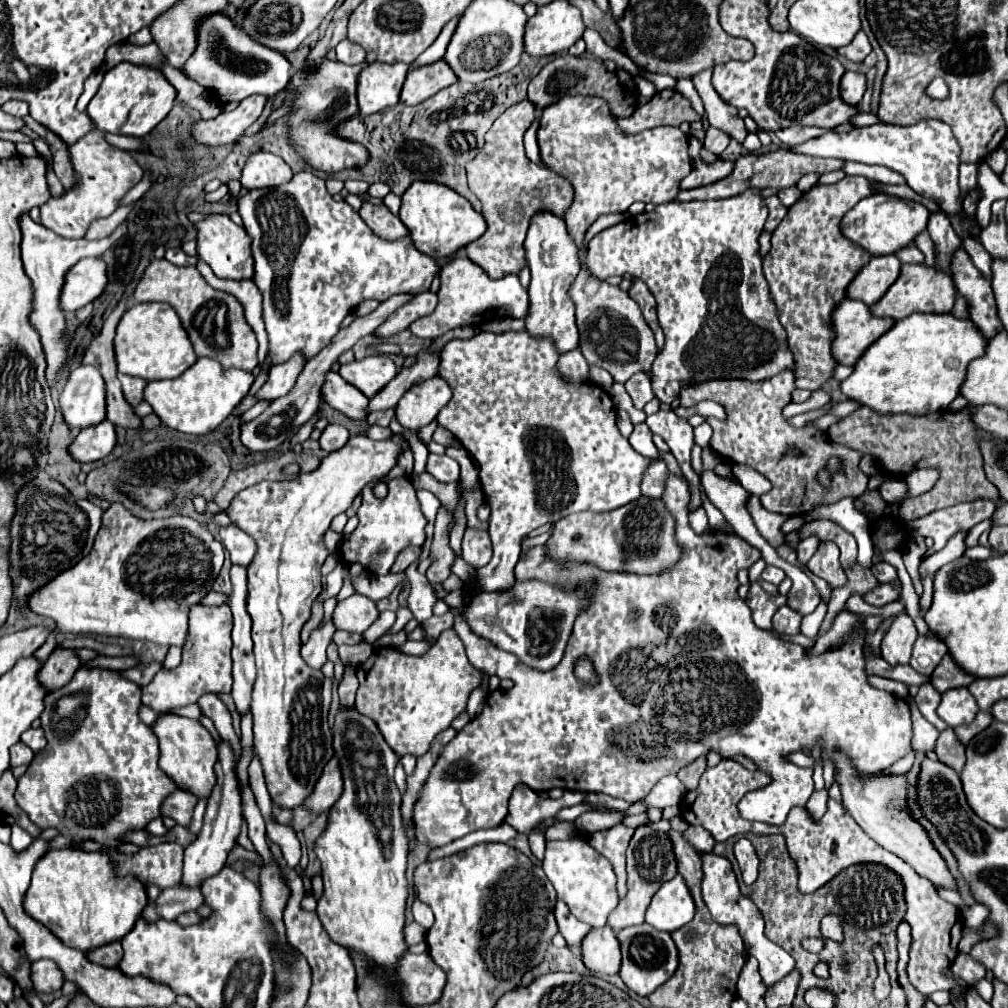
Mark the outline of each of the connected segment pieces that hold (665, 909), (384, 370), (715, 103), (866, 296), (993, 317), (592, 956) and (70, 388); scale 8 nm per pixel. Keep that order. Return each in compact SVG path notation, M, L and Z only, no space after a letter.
M680 874L662 884L646 912L646 922L662 932L674 932L686 926L696 912L692 894Z
M366 356L364 360L354 360L352 364L340 366L340 376L362 390L368 398L376 396L394 376L398 368L388 356Z
M712 68L710 70L704 70L704 72L698 72L698 74L692 76L694 88L696 88L698 96L704 102L704 110L708 114L710 126L716 126L716 128L720 128L724 132L730 132L730 136L742 144L744 142L744 136L748 134L744 130L744 120L738 116L738 110L736 108L732 108L730 104L726 104L718 96L718 92L714 90L710 78L712 78Z
M874 256L852 280L848 298L862 300L868 306L876 304L900 274L900 260L896 256Z
M962 246L954 252L950 260L950 274L960 296L968 302L970 320L978 324L980 332L986 338L992 338L1002 332L1004 326L996 314L996 302L990 288L990 280L980 274L980 270L972 264L970 256Z
M610 926L590 930L582 942L582 958L592 972L616 974L620 970L620 942Z
M80 366L60 396L64 420L70 428L88 428L106 418L106 382L98 366Z

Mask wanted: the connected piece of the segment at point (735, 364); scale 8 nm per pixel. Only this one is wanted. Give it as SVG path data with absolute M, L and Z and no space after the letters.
M758 188L740 196L710 202L668 202L652 214L644 212L622 224L596 234L586 252L584 264L592 278L632 274L646 282L658 304L658 322L666 342L654 360L652 390L660 402L672 404L684 386L708 380L768 380L782 370L794 370L794 356L788 348L786 330L778 320L776 304L762 272L758 238L768 218L766 198Z

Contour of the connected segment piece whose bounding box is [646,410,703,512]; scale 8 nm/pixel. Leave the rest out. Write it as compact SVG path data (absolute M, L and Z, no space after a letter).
M659 410L656 414L646 418L646 424L650 426L650 430L654 434L662 436L664 442L670 446L674 458L678 460L678 464L680 464L680 468L682 468L682 472L684 472L684 476L690 484L689 511L702 507L703 502L699 490L700 478L690 468L690 452L692 452L692 446L694 446L692 426L684 418L678 418L673 410L668 412Z

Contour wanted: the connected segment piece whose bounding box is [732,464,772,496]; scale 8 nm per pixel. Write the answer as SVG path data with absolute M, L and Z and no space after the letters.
M734 464L732 468L734 468L734 472L738 472L738 482L742 484L742 488L746 488L750 494L762 496L762 494L766 494L772 488L770 480L766 480L758 470L742 466L742 464L740 466Z

